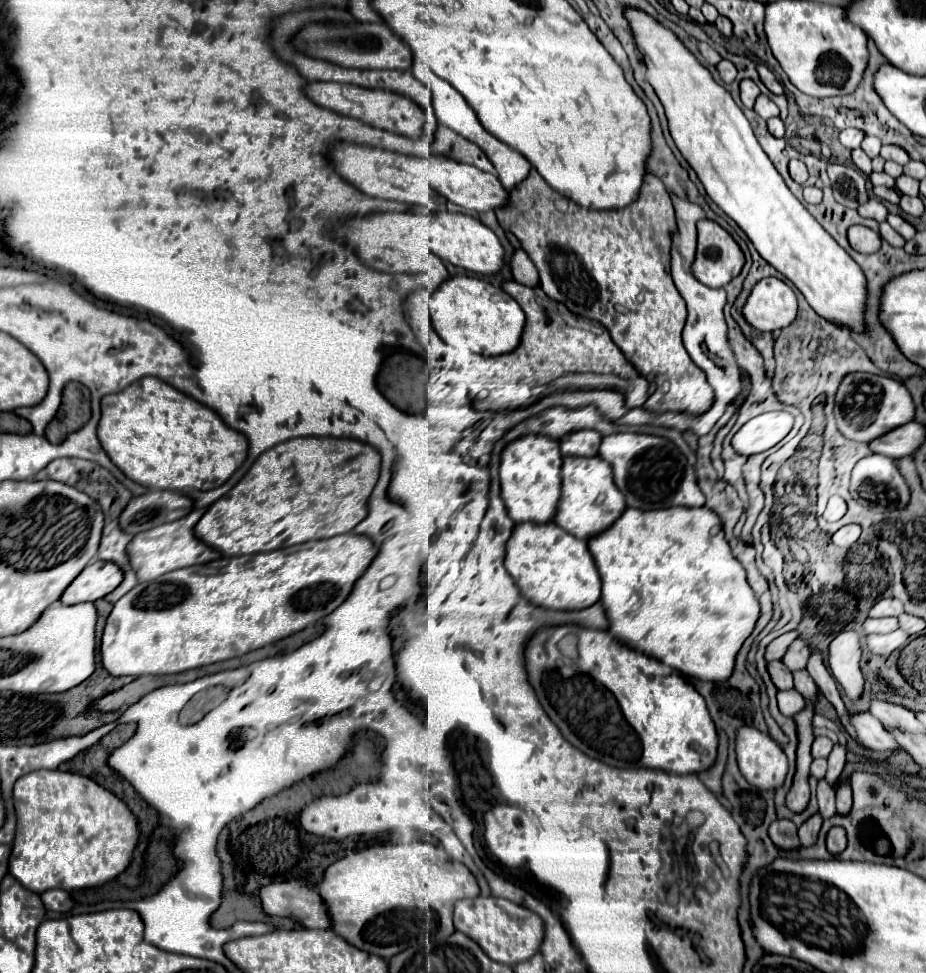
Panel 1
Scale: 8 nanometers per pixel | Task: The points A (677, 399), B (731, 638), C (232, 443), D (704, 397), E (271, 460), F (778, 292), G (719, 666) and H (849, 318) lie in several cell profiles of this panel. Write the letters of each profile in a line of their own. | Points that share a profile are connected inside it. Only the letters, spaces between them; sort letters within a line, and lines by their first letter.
A D
B G
C
E
F
H

